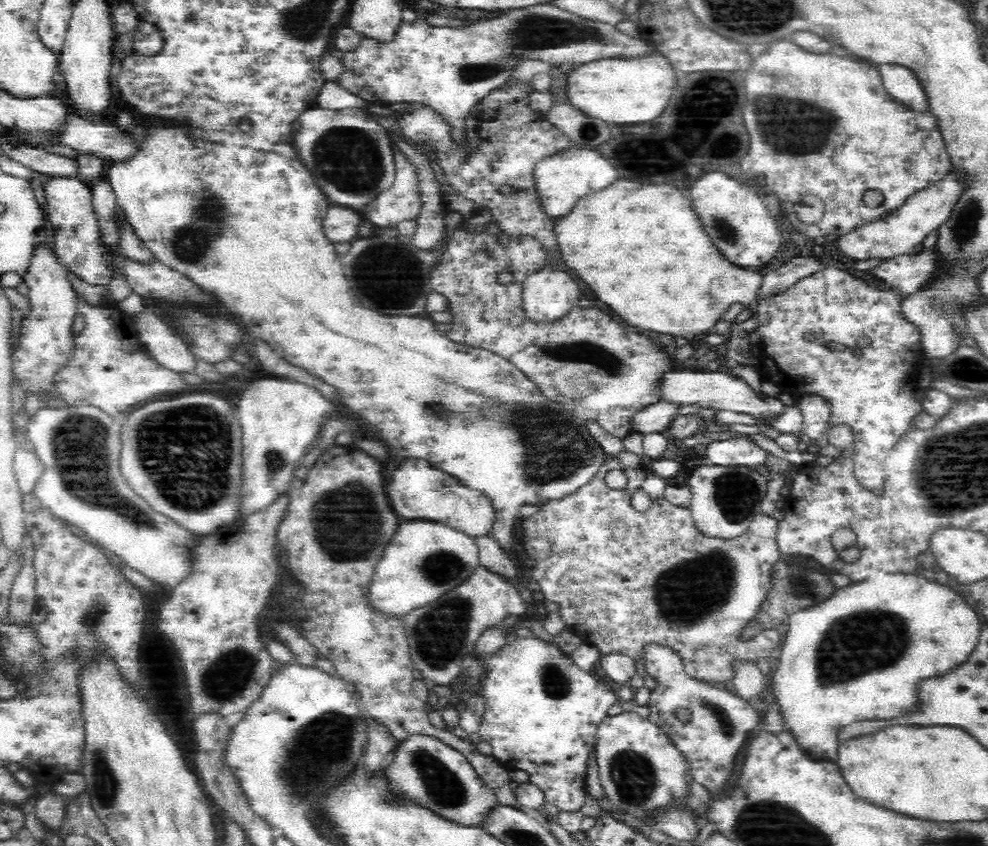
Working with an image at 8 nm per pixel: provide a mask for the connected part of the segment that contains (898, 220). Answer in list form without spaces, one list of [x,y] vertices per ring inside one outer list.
[[[950,174],[937,185],[913,194],[904,200],[898,208],[888,210],[874,222],[866,222],[862,226],[856,226],[854,230],[842,234],[835,241],[839,252],[846,258],[852,258],[854,262],[864,260],[890,260],[896,257],[912,254],[916,246],[924,242],[928,234],[932,234],[941,224],[944,224],[950,216],[952,206],[956,204],[960,196],[960,183]]]

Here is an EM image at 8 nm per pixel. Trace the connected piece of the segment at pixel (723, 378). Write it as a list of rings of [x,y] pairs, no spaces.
[[[686,370],[666,374],[662,384],[662,395],[664,401],[681,402],[684,405],[696,403],[704,407],[717,408],[718,411],[750,414],[758,423],[771,423],[787,411],[787,406],[778,397],[770,398],[762,392],[755,392],[744,380],[726,370],[719,370],[716,373],[707,370]]]

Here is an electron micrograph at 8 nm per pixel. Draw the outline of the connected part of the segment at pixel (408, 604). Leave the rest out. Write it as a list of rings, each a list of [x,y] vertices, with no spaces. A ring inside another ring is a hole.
[[[422,520],[404,522],[377,564],[371,603],[376,610],[400,615],[424,606],[464,584],[480,566],[479,554],[476,539],[462,531]]]

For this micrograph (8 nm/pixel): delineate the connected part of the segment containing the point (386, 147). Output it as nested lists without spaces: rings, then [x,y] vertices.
[[[319,106],[302,113],[299,121],[299,131],[292,140],[297,158],[312,170],[318,186],[332,202],[362,211],[364,204],[392,186],[396,145],[388,130],[372,120],[365,109],[330,110]]]

